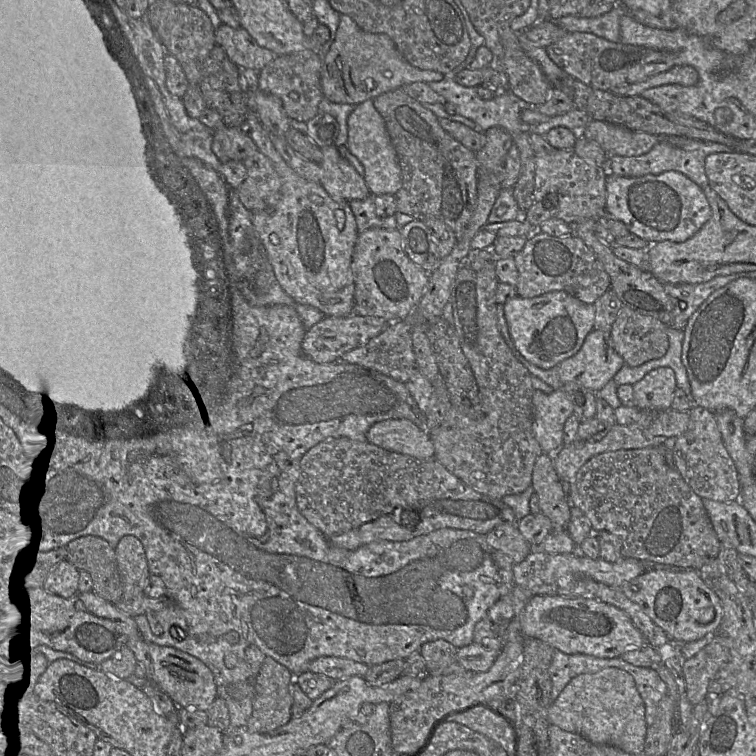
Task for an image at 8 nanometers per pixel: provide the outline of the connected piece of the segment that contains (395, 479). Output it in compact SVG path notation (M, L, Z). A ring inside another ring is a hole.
M333 438L322 441L312 447L303 456L300 463L300 477L296 486L296 503L300 513L318 530L322 532L325 538L334 546L347 550L356 550L361 546L376 541L408 541L414 537L426 535L433 531L443 528L453 528L469 530L480 535L486 535L489 531L499 525L517 525L517 520L513 510L504 504L502 500L493 499L480 494L467 486L455 475L450 473L436 458L418 459L405 454L400 454L385 450L369 442L360 442L349 438ZM404 510L415 510L419 513L420 521L414 527L405 527L401 524L401 513Z

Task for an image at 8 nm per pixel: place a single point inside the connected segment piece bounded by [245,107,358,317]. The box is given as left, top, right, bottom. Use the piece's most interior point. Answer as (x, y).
(309, 237)

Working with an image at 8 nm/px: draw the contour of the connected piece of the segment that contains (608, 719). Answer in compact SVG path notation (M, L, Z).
M614 667L574 677L548 710L550 725L582 736L598 745L615 746L630 754L643 754L647 723L645 704L633 677Z

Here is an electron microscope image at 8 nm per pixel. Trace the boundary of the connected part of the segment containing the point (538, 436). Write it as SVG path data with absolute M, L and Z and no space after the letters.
M534 390L532 432L543 453L563 446L565 421L573 414L573 404L566 393L554 390L550 394Z

